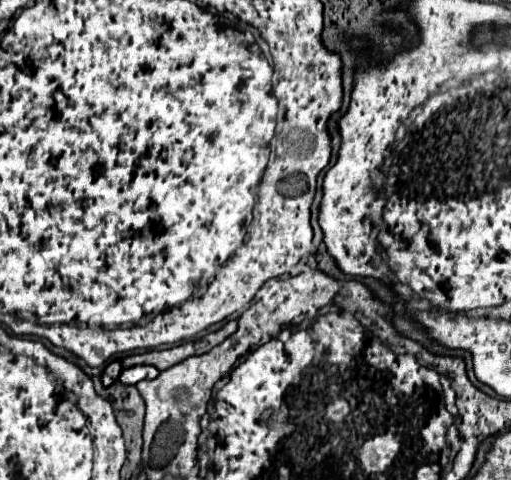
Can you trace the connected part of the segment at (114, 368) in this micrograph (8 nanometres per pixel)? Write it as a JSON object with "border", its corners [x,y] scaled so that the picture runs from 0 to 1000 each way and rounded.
{"border":[[[217,752],[217,756],[205,765],[205,773],[202,773],[202,785],[198,785],[202,802],[209,806],[209,802],[217,802],[221,794],[229,794],[233,781],[237,781],[237,773],[241,773],[237,752]]]}

